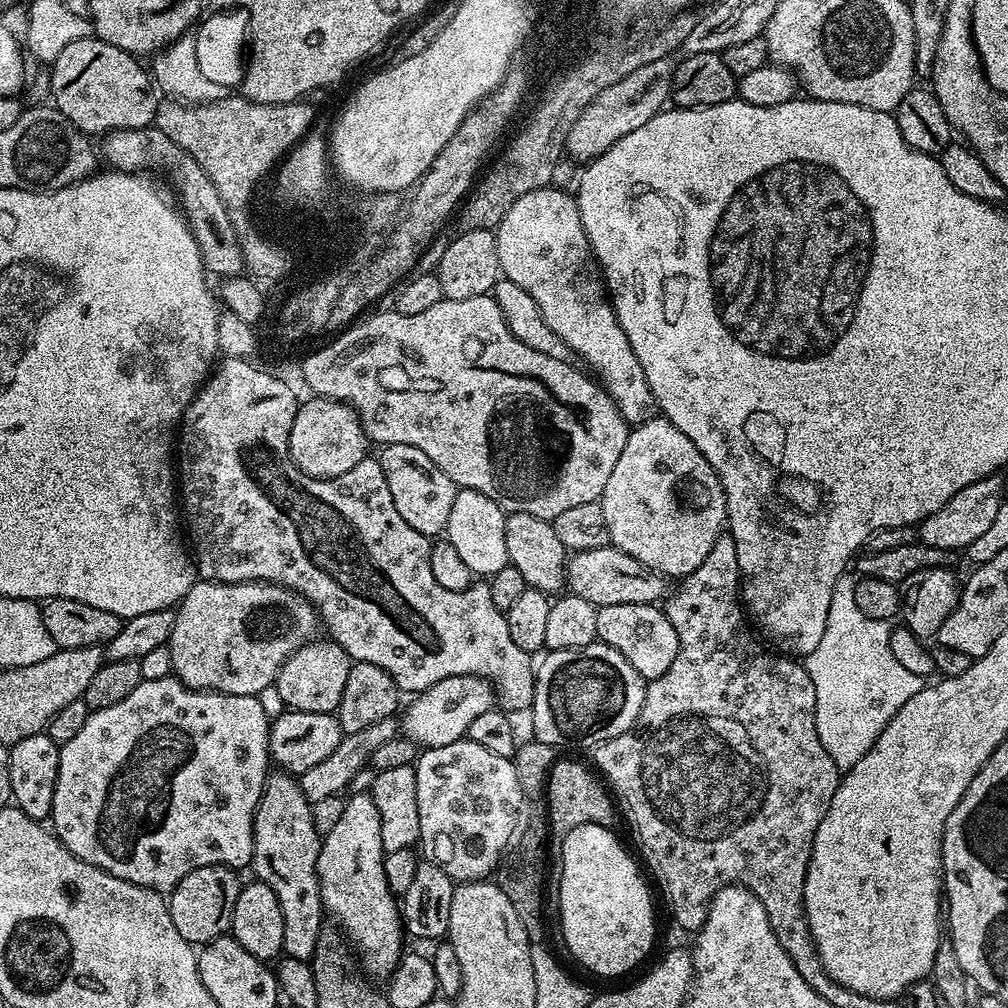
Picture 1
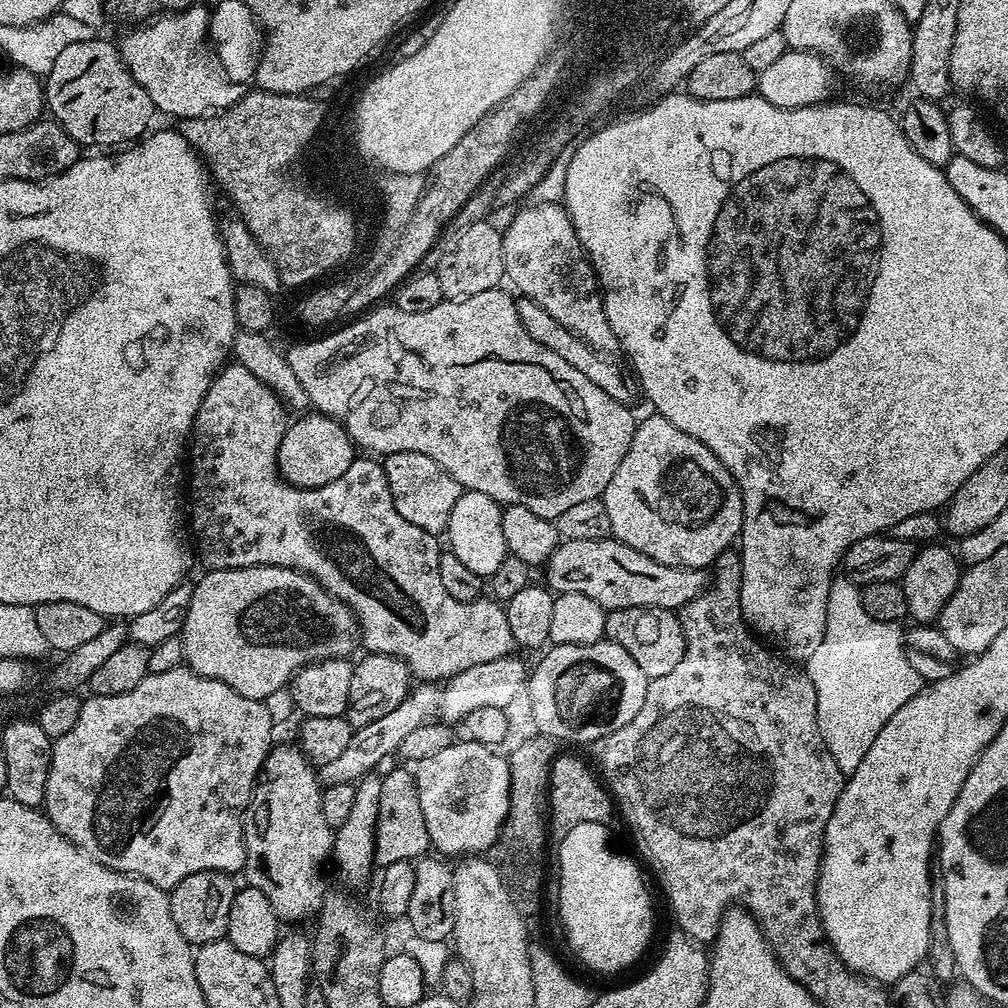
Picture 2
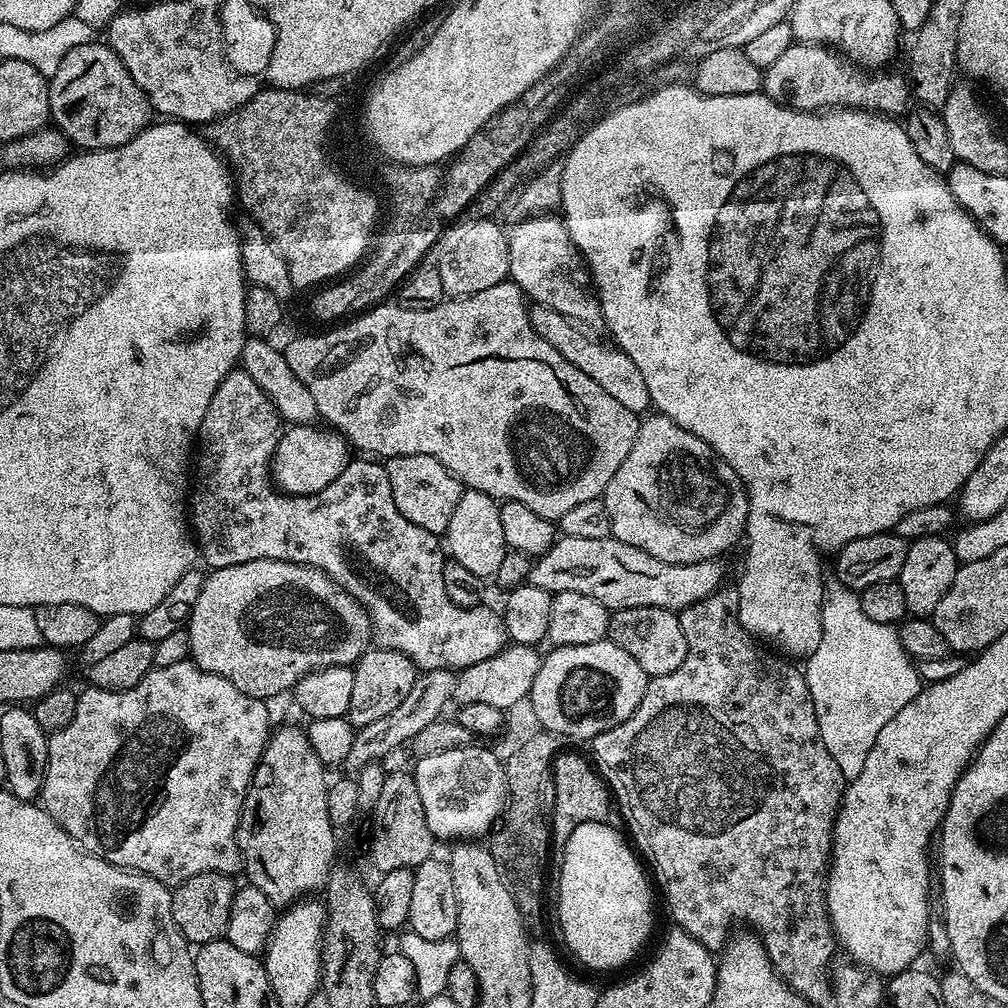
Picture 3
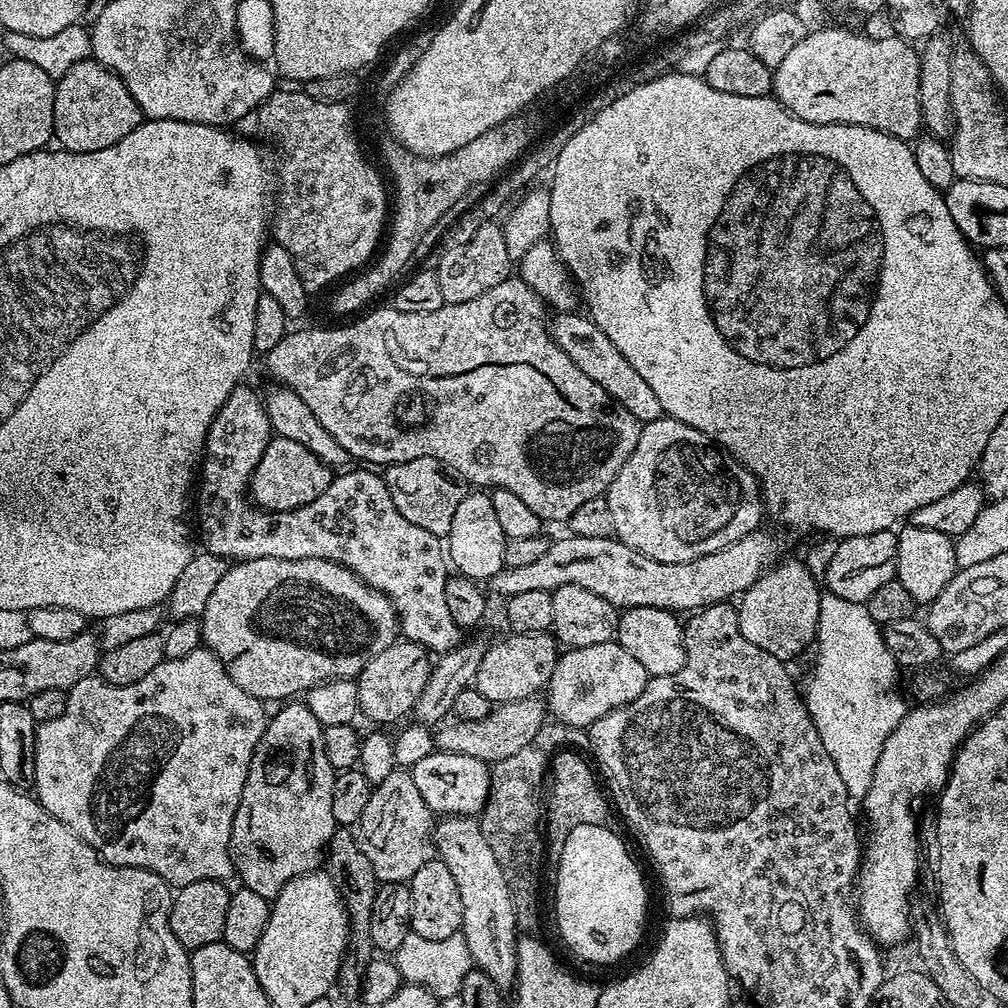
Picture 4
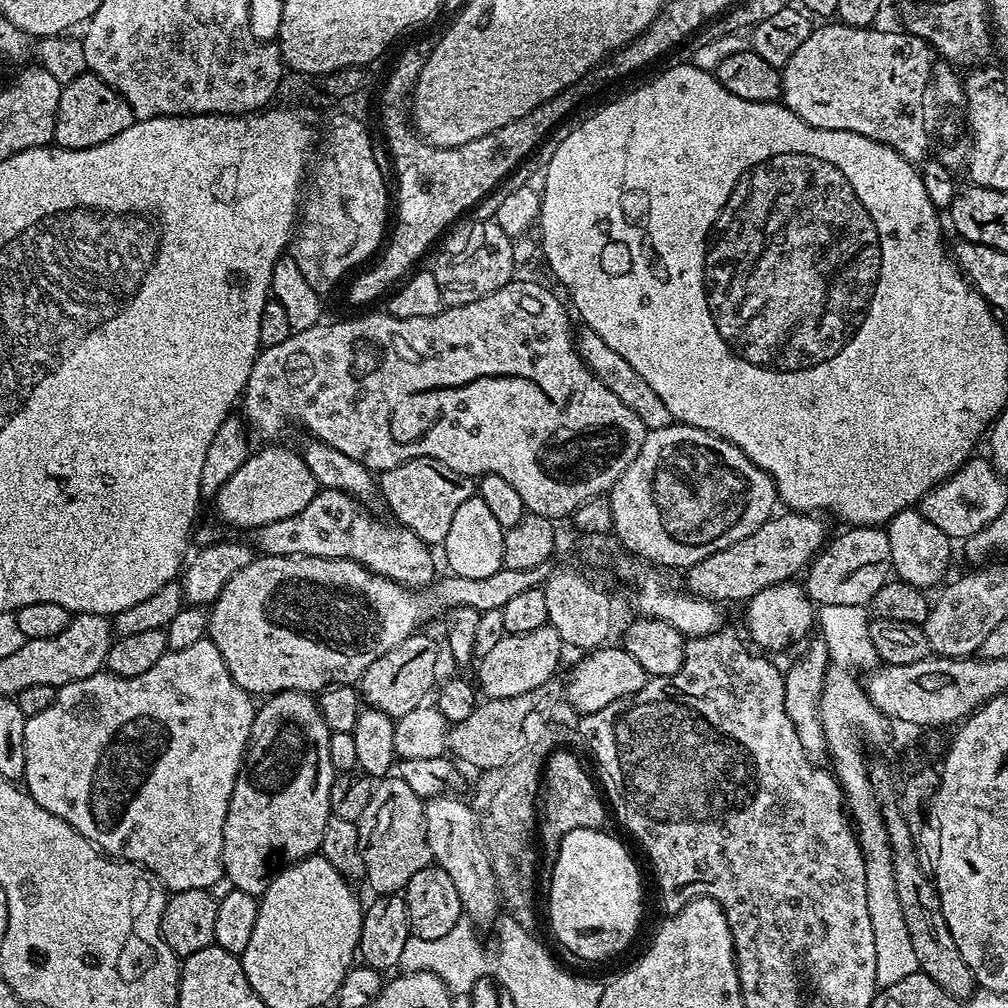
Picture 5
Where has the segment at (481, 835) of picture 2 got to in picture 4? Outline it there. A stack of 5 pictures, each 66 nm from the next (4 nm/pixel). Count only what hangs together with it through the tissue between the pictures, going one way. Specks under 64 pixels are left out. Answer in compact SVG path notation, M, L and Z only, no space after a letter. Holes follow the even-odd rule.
M433 750L412 766L410 771L414 778L414 786L418 786L418 794L422 794L422 802L430 806L432 813L439 814L441 817L475 817L484 808L492 773L489 765L483 760L470 758L466 754L450 754Z

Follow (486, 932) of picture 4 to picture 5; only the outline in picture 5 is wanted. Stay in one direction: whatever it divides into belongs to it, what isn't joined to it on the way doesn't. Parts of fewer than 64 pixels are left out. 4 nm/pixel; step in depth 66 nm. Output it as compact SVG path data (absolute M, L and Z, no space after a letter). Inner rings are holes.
M456 794L431 797L424 806L426 838L432 851L432 859L435 867L450 874L454 887L458 890L460 907L469 917L492 915L495 917L502 908L500 892L496 889L492 860L480 835L480 823L471 803L467 799L459 800L452 795Z

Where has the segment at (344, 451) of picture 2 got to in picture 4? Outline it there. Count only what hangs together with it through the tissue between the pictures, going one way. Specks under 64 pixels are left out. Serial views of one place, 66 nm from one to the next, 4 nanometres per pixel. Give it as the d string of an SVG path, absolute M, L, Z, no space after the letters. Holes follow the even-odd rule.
M273 435L258 466L252 471L250 499L266 512L289 512L306 506L332 485L333 469L311 453L301 442Z

